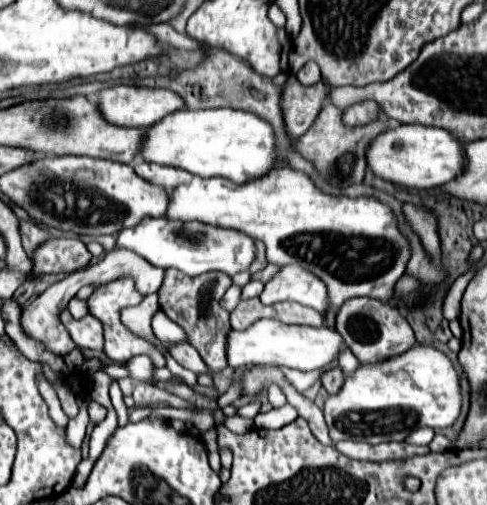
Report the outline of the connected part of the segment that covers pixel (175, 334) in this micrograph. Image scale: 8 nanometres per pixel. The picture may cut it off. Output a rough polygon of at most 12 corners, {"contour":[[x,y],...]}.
{"contour":[[162,310],[154,314],[154,336],[170,354],[188,334]]}

